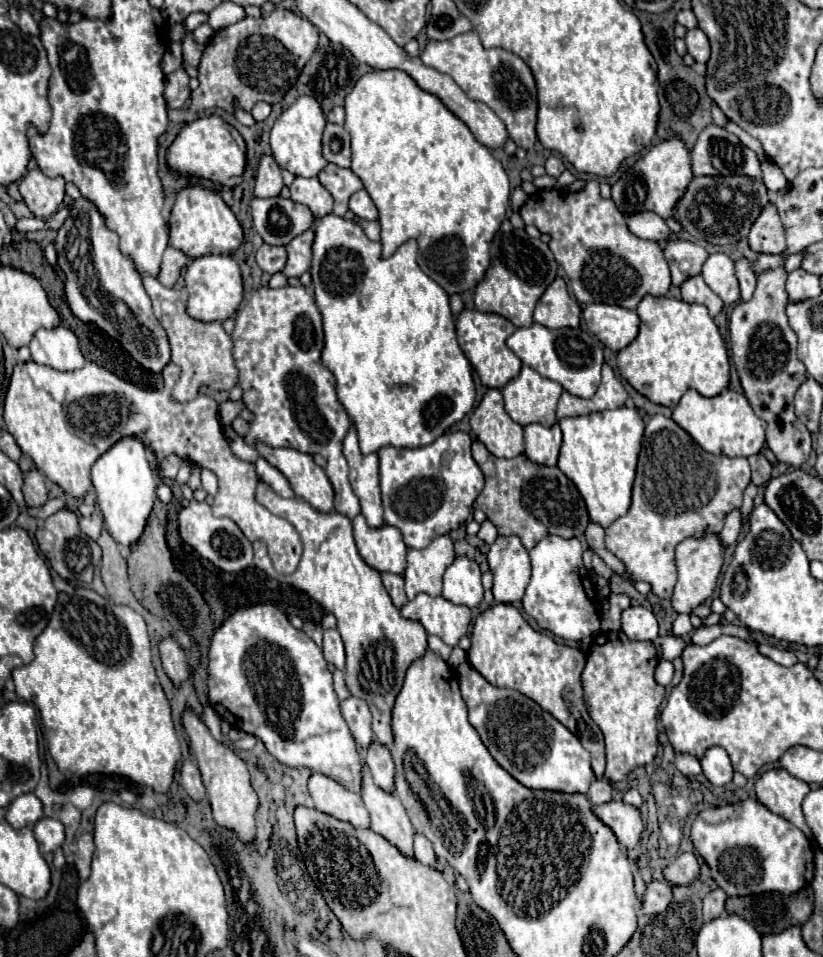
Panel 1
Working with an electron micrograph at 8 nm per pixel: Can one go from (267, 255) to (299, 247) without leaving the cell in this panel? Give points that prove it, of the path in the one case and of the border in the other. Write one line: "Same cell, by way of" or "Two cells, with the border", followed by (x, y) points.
Two cells, with the border (282, 272), (287, 262), (286, 247)

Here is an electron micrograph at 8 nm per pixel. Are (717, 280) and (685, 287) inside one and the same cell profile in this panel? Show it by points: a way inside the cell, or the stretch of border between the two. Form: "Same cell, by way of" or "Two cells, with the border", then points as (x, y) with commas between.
Two cells, with the border (701, 274), (703, 276), (704, 282), (706, 282), (706, 284), (708, 284), (708, 286), (722, 299), (722, 302), (726, 305), (726, 307)

